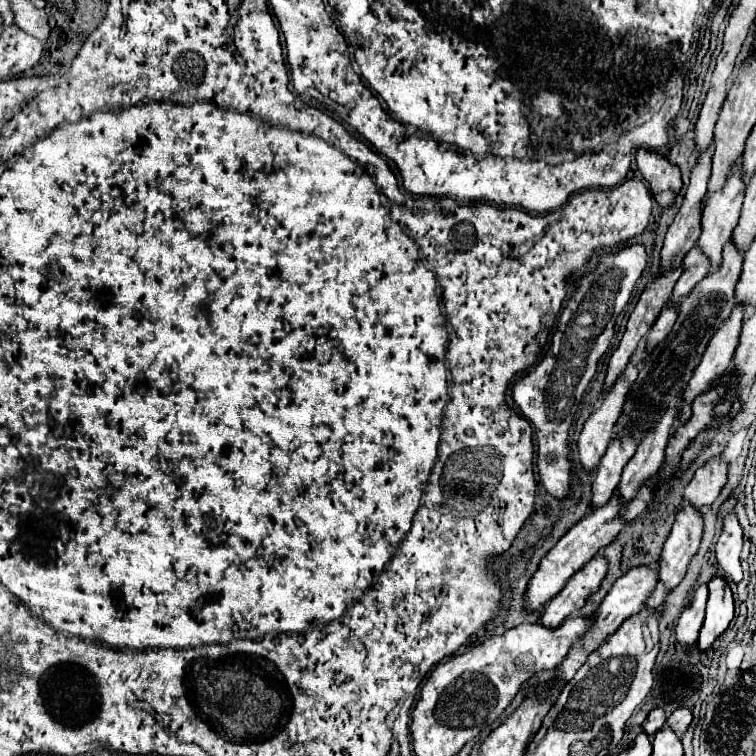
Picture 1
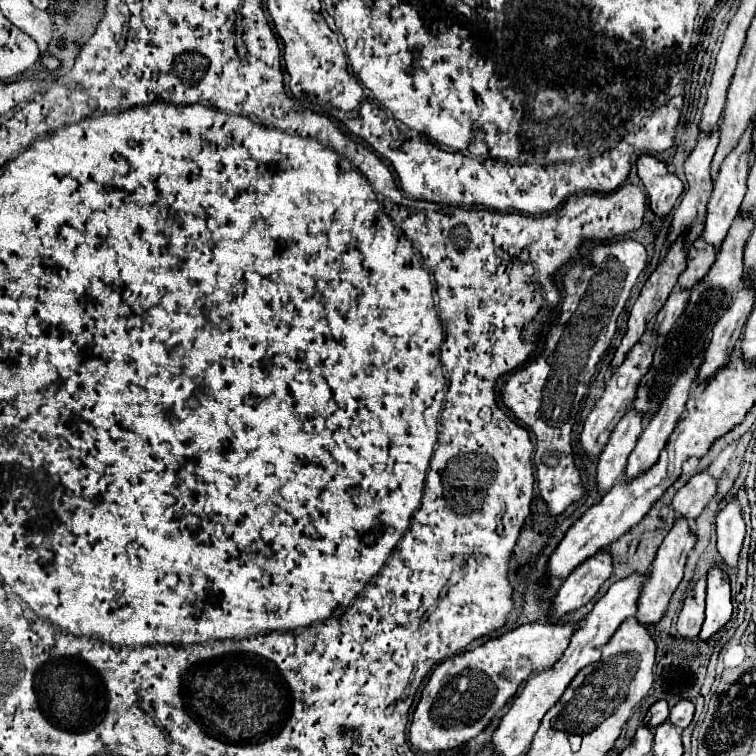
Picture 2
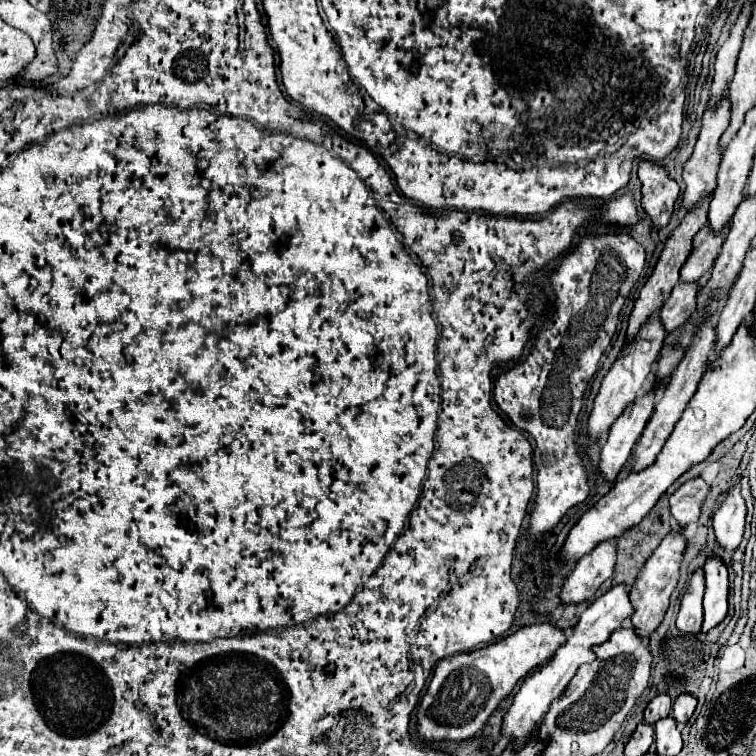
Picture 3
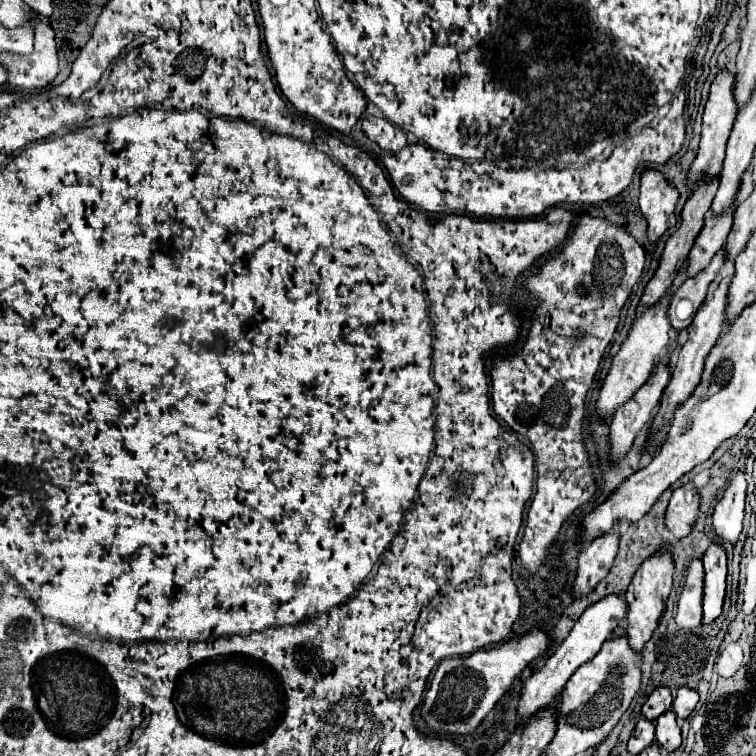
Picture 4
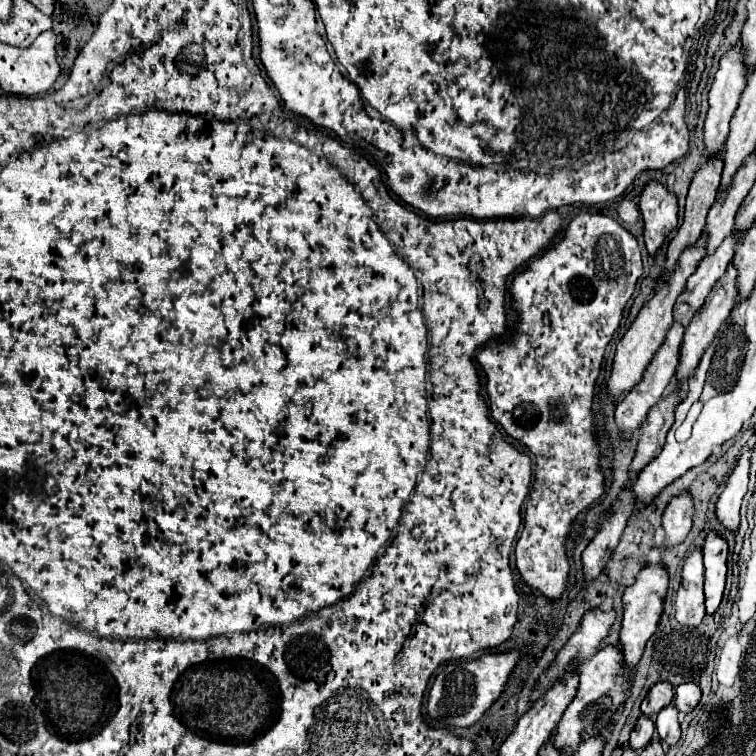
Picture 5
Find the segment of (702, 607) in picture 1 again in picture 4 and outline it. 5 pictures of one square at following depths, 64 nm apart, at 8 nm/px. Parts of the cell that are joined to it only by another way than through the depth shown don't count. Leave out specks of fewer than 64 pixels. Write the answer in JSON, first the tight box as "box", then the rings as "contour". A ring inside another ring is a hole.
{"box":[676,560,704,630],"contour":[[[692,560],[688,566],[686,584],[678,600],[676,624],[680,628],[692,630],[702,624],[702,586],[704,586],[702,560]]]}

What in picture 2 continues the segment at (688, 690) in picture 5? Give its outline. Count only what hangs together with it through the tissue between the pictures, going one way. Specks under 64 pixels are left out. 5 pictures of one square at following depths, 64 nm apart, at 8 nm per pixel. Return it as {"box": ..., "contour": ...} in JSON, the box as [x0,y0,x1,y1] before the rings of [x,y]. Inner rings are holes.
{"box":[668,700,694,728],"contour":[[[680,700],[672,710],[668,722],[674,724],[676,728],[686,728],[692,722],[694,716],[694,704],[690,700]]]}

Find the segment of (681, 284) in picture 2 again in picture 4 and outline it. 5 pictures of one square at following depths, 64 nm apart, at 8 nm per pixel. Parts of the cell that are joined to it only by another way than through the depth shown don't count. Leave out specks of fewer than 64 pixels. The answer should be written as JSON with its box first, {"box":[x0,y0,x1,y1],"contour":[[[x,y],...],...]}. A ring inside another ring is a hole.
{"box":[684,208,734,278],"contour":[[[734,208],[718,218],[712,216],[710,212],[706,214],[704,228],[700,230],[700,236],[696,238],[696,244],[692,246],[688,260],[686,260],[684,274],[688,278],[696,276],[696,272],[702,272],[710,264],[712,256],[716,256],[716,252],[724,248],[726,238],[732,228],[732,212],[734,212]]]}

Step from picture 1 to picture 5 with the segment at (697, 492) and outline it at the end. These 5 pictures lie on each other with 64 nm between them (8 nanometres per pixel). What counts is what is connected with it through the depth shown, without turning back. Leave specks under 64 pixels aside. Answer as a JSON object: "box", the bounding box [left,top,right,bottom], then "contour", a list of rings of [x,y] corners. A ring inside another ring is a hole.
{"box":[662,492,694,546],"contour":[[[680,492],[670,500],[670,504],[664,510],[662,526],[666,530],[664,546],[674,546],[686,540],[690,528],[692,528],[692,516],[694,516],[694,498],[690,492]]]}

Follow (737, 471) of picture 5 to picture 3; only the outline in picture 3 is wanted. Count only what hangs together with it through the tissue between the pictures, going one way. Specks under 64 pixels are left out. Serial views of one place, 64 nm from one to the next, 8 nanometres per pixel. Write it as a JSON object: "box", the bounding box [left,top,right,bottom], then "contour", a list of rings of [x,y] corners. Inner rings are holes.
{"box":[712,484,746,554],"contour":[[[738,484],[728,492],[726,500],[712,516],[716,540],[724,552],[732,554],[740,546],[744,536],[744,516],[746,516],[746,506]]]}

